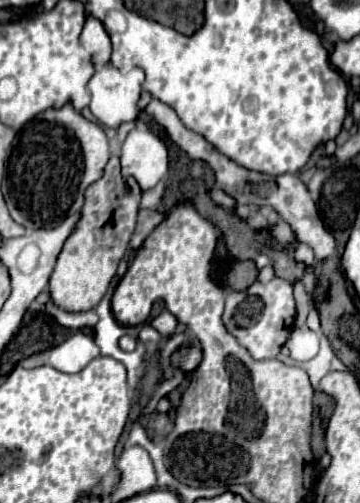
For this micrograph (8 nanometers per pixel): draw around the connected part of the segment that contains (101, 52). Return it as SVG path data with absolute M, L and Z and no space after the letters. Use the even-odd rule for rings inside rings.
M94 16L86 18L82 42L86 46L92 46L90 50L92 50L92 60L94 60L96 68L102 68L104 64L110 62L110 38L108 38L104 26L100 24L100 20Z

